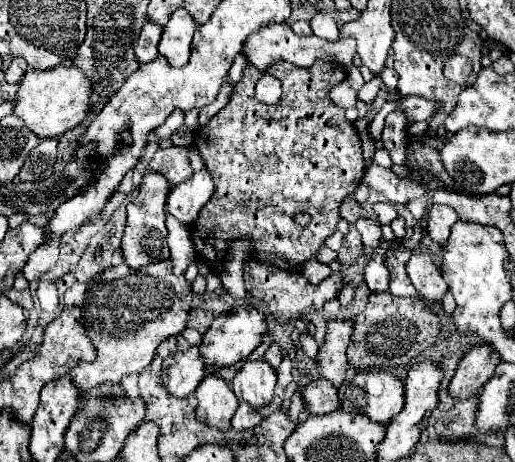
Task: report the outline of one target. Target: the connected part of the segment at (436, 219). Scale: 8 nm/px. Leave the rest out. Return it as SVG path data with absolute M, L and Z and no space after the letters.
M444 204L430 206L430 220L428 220L428 234L436 244L444 244L450 234L450 226L458 220L456 212Z

